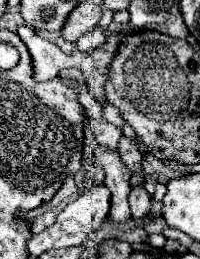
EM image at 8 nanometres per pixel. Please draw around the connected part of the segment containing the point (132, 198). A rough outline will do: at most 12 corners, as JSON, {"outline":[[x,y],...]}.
{"outline":[[143,186],[129,192],[131,216],[141,220],[151,212],[151,196]]}

